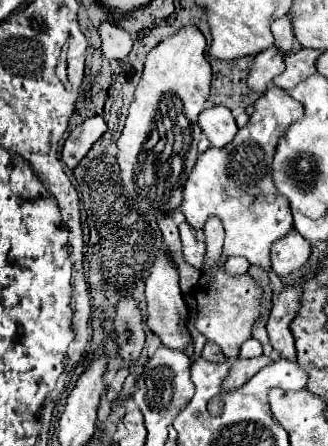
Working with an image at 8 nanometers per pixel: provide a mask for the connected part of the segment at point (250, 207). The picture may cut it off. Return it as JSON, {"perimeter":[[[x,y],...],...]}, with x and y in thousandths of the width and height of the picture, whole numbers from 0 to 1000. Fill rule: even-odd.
{"perimeter":[[[817,195],[799,209],[799,217],[780,226],[762,271],[720,298],[720,307],[677,334],[640,330],[634,339],[622,339],[604,352],[598,374],[573,392],[573,406],[561,415],[561,451],[555,451],[549,469],[567,487],[567,496],[604,513],[622,509],[634,482],[665,482],[677,491],[683,513],[689,513],[689,536],[683,536],[683,572],[689,576],[738,572],[768,594],[823,603],[823,581],[817,581],[823,549],[841,536],[866,531],[890,513],[890,478],[878,473],[878,451],[841,428],[841,419],[829,419],[823,374],[829,374],[829,339],[841,334],[841,321],[848,321],[860,294],[872,294],[878,280],[896,276],[921,253],[927,249],[921,249],[915,231],[902,222],[890,222],[878,213],[878,204],[866,204],[854,195]]]}

